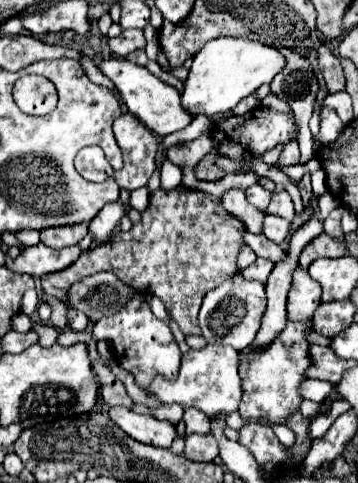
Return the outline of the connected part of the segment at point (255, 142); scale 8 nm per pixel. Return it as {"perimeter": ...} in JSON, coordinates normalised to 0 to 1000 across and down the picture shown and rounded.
{"perimeter":[[[718,219],[712,228],[690,232],[684,240],[640,240],[612,248],[595,269],[589,269],[589,294],[595,306],[584,319],[573,319],[556,340],[545,344],[545,360],[556,373],[612,373],[628,364],[628,352],[606,344],[606,327],[640,327],[656,335],[673,356],[701,356],[701,340],[729,331],[729,323],[751,311],[768,306],[768,298],[791,294],[802,298],[813,286],[824,286],[824,257],[818,257],[818,236],[785,236],[740,219]]]}

